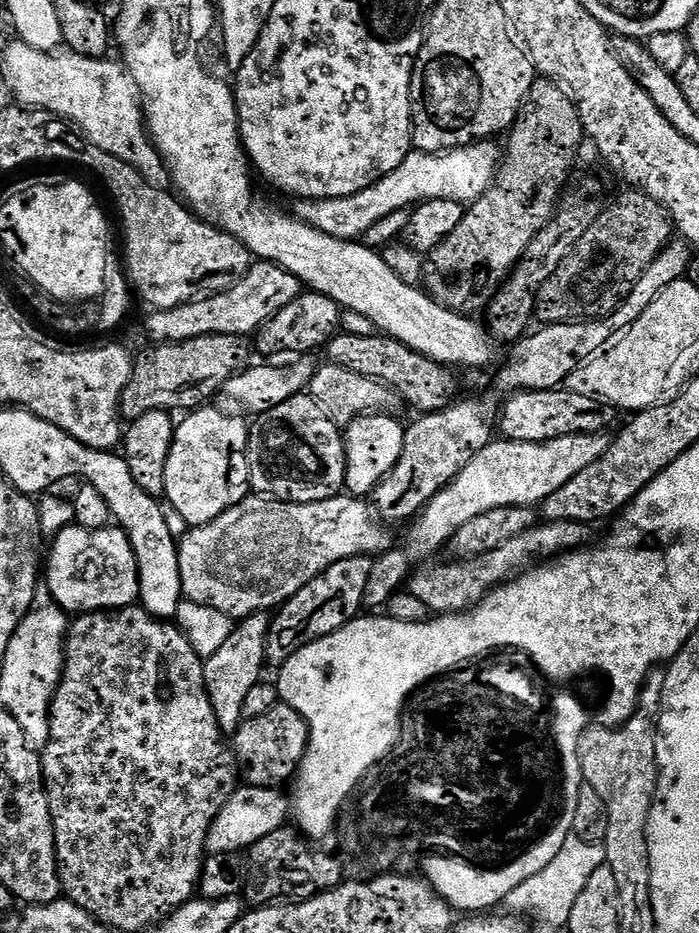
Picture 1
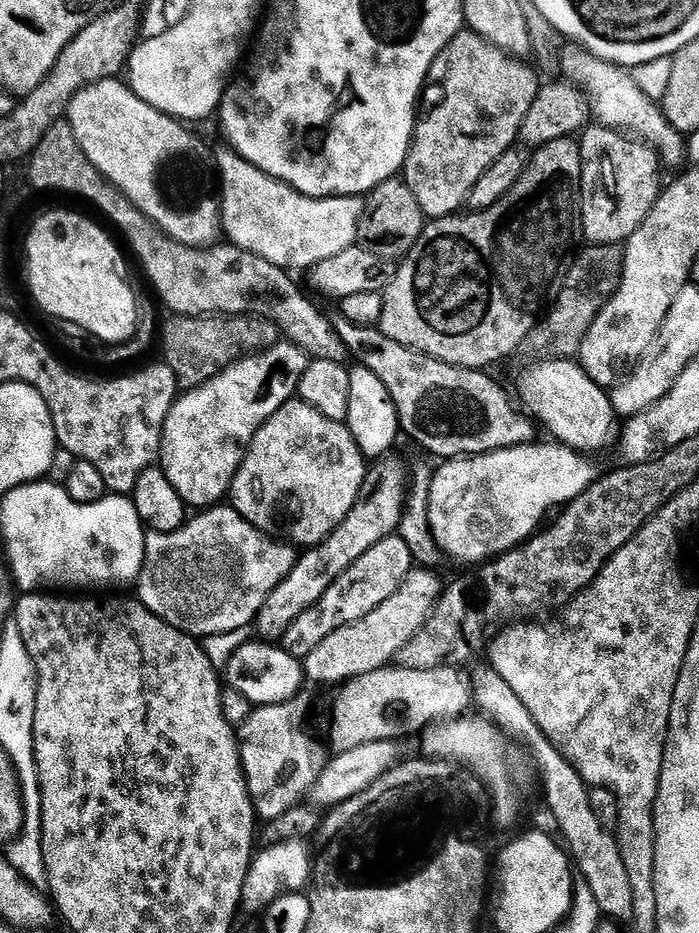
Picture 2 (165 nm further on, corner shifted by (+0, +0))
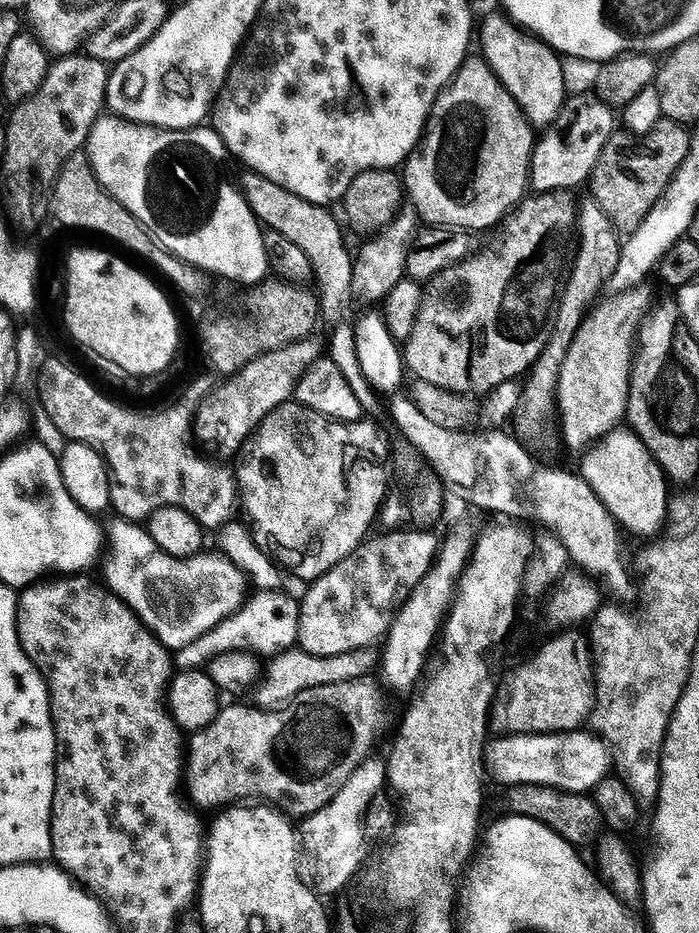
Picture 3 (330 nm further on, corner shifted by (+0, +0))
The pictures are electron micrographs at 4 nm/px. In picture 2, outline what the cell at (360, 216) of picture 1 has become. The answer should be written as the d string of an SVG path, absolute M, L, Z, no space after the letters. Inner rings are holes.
M224 146L221 147L220 153L215 153L214 156L214 168L218 173L219 183L219 198L220 198L220 212L221 222L223 224L223 235L229 236L231 243L235 247L246 250L247 252L253 252L255 256L261 256L266 258L266 262L274 262L274 266L283 268L285 270L293 270L292 268L303 268L303 270L309 270L315 267L316 264L322 262L324 259L332 258L334 255L341 254L342 251L355 245L357 243L360 234L360 220L364 217L364 205L365 201L358 196L323 196L322 198L314 198L313 196L307 196L302 194L298 190L294 190L288 184L283 184L281 180L274 179L270 174L266 174L262 170L258 170L258 166L254 166L250 162L246 162L238 153L232 151L231 148Z

